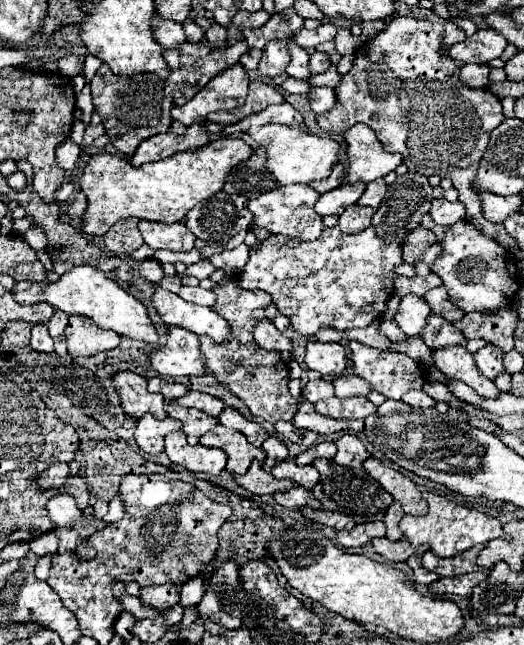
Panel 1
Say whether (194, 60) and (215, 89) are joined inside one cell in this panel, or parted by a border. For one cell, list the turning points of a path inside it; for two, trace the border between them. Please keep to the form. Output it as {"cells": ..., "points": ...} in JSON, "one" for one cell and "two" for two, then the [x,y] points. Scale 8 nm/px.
{"cells":"two","points":[[172,120],[170,112],[173,107],[183,106],[189,99],[192,99],[199,93],[215,75],[239,64]]}

